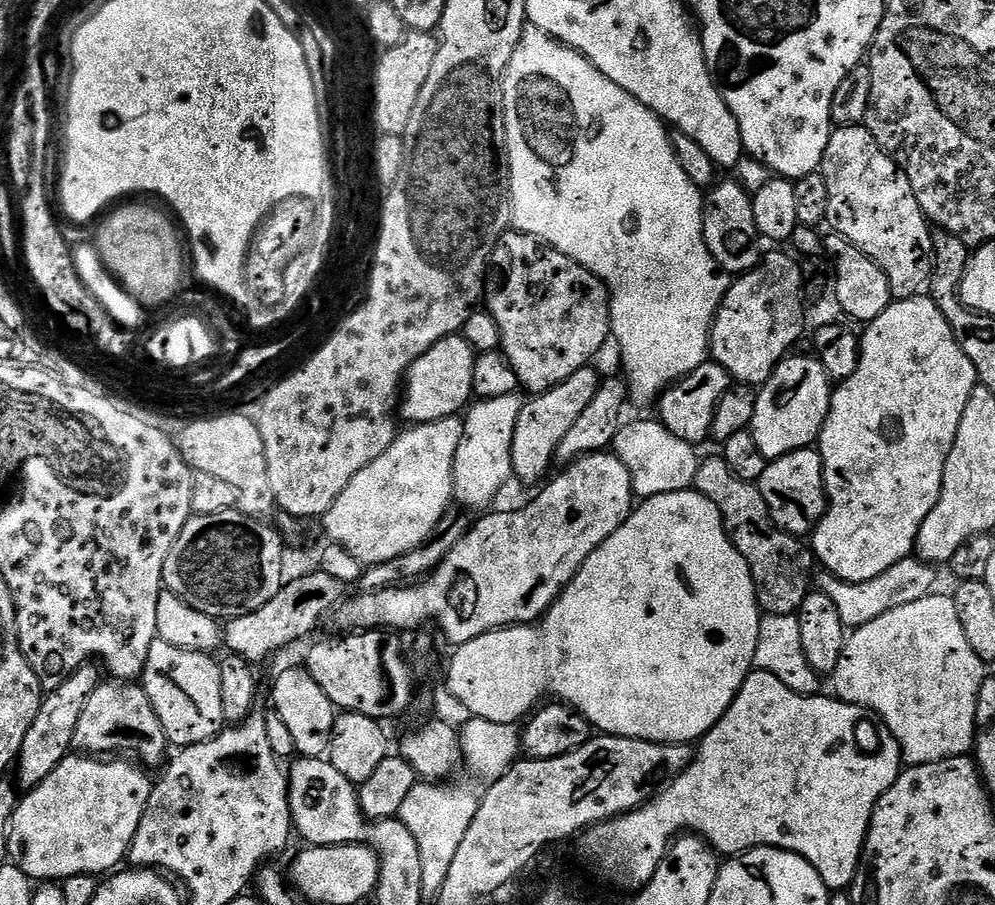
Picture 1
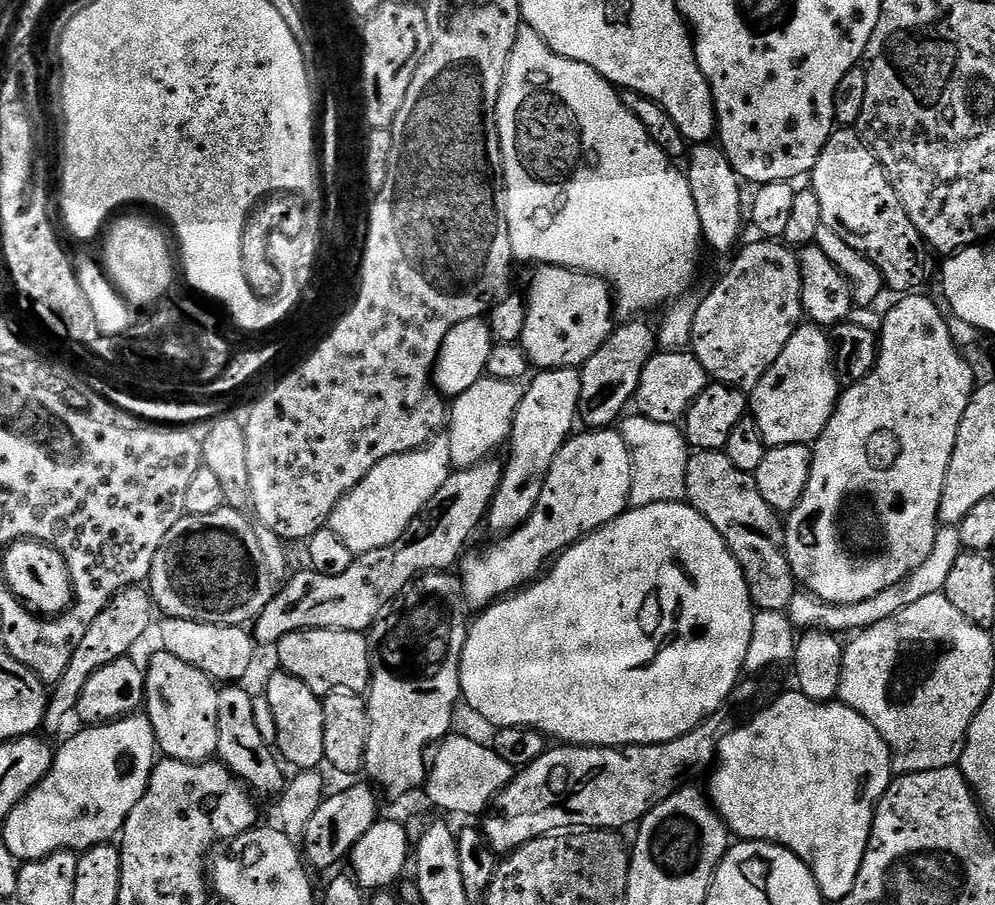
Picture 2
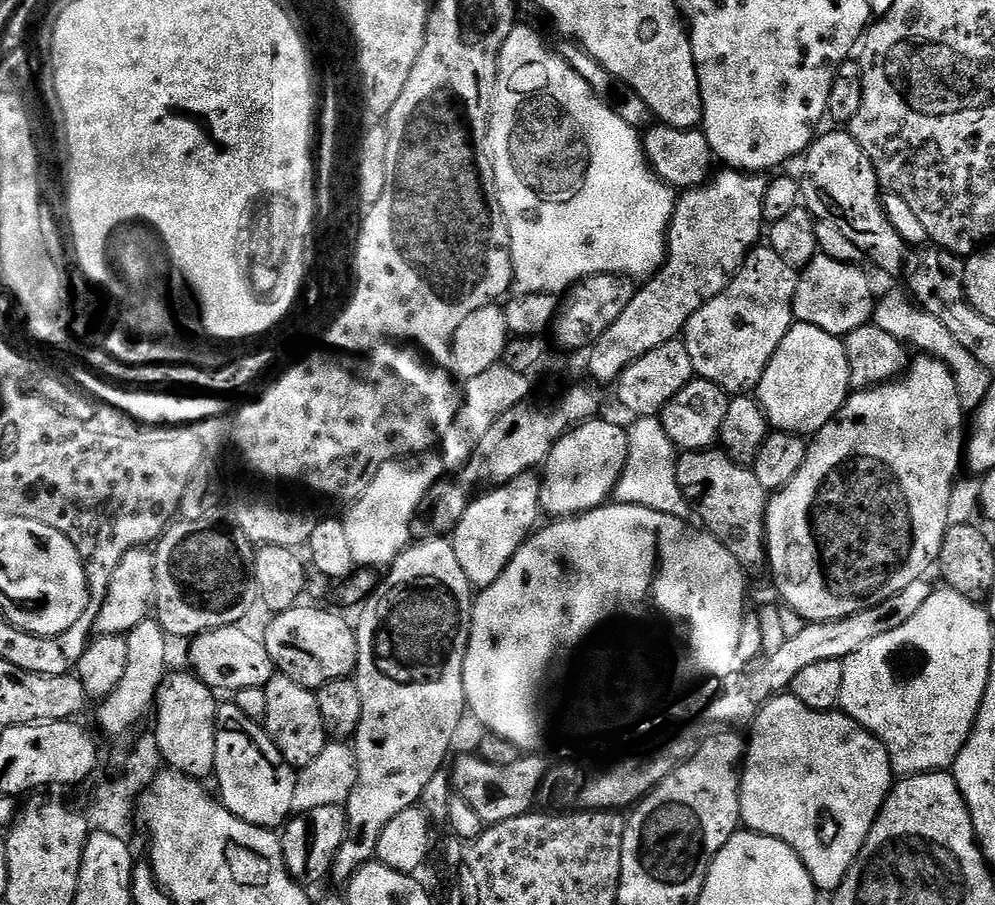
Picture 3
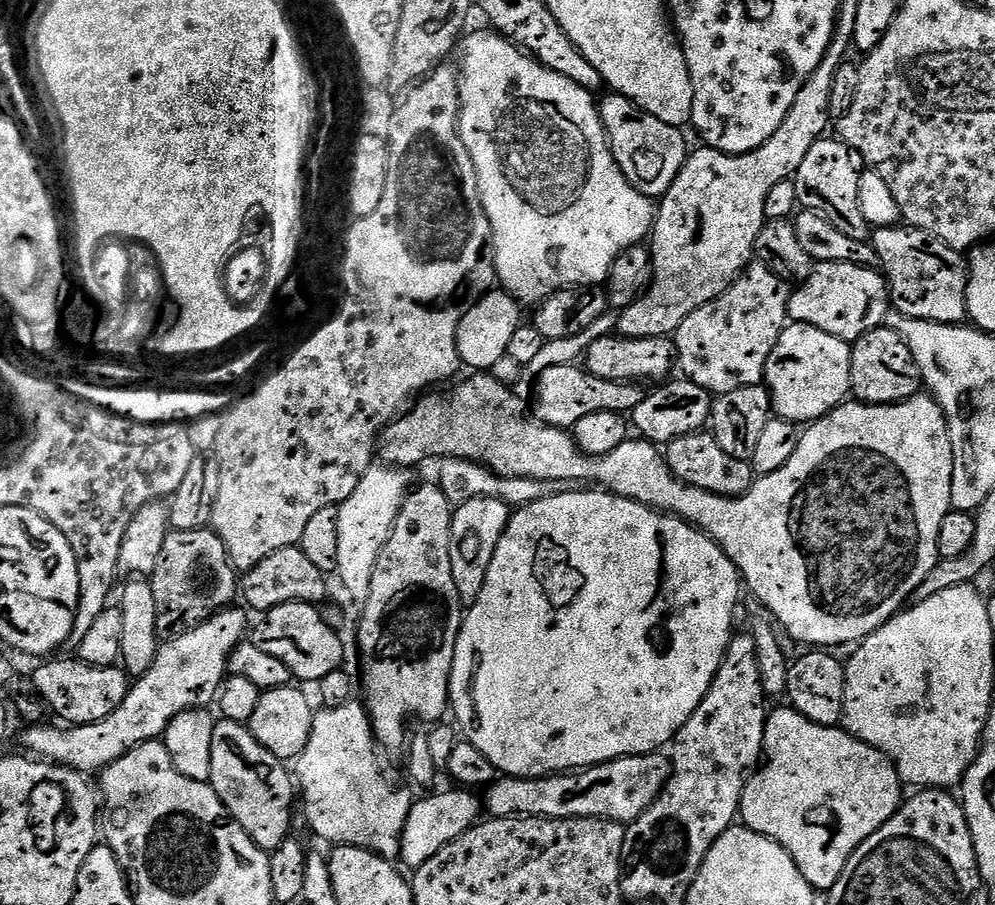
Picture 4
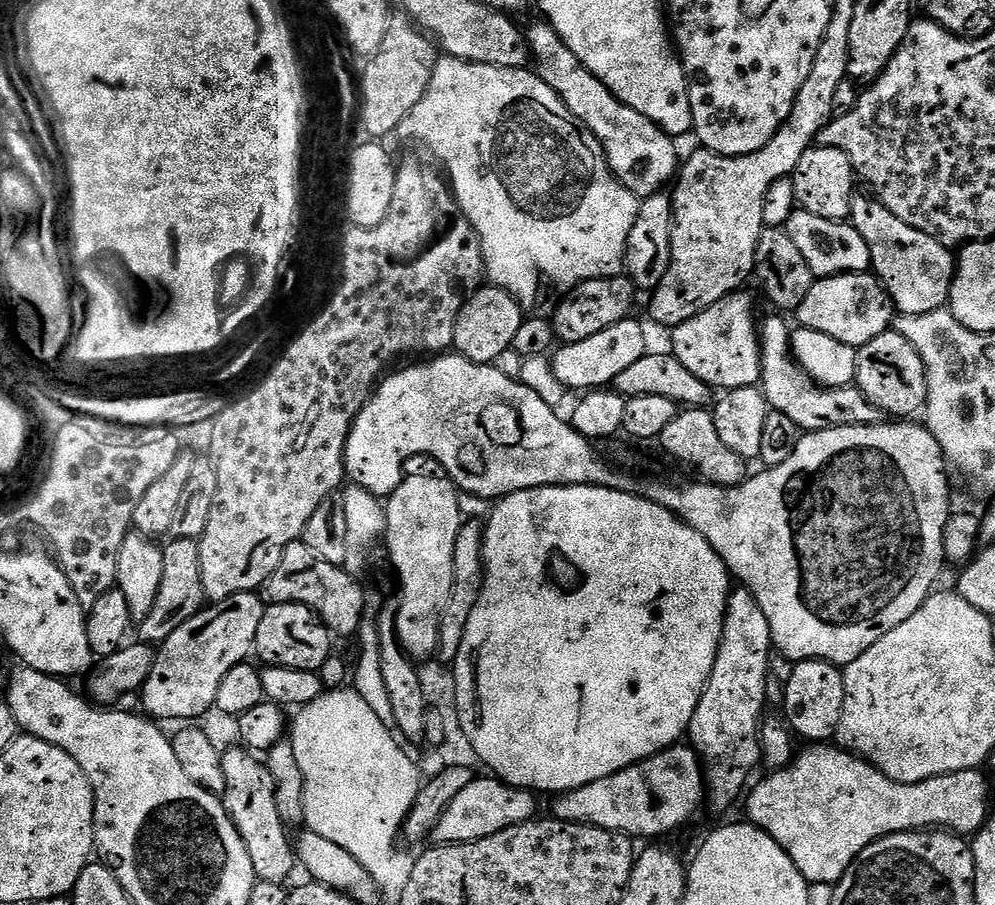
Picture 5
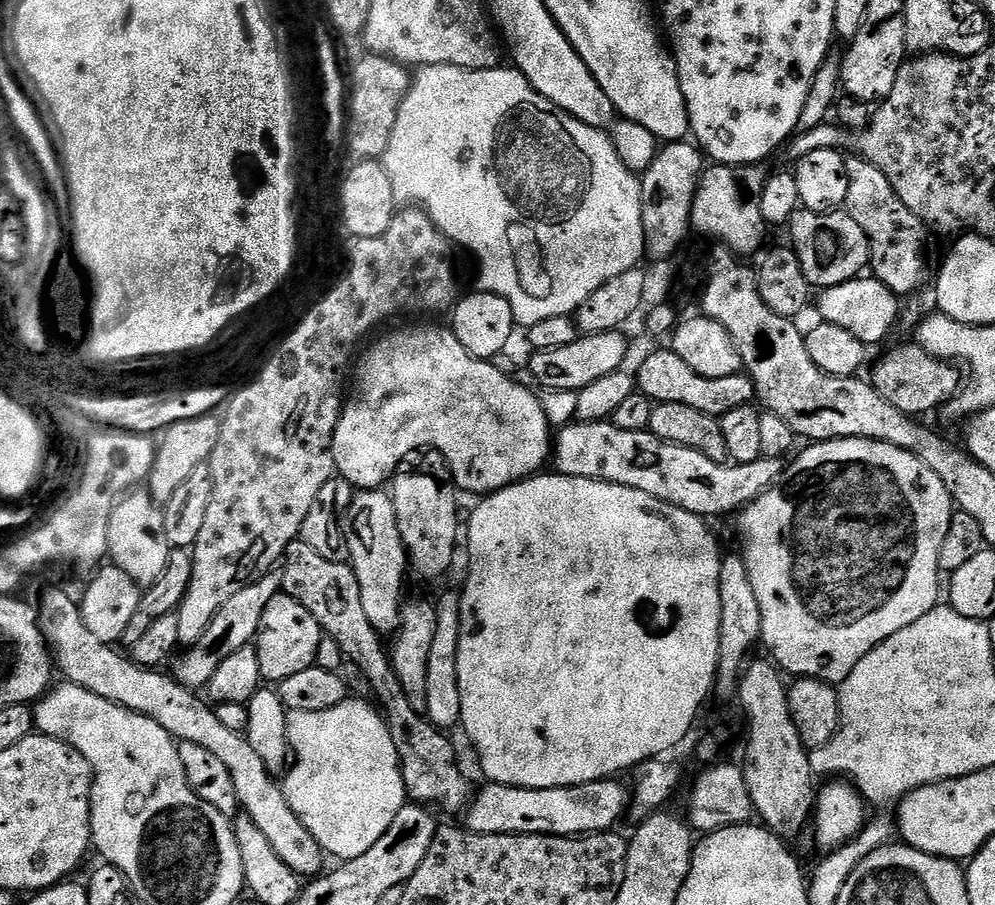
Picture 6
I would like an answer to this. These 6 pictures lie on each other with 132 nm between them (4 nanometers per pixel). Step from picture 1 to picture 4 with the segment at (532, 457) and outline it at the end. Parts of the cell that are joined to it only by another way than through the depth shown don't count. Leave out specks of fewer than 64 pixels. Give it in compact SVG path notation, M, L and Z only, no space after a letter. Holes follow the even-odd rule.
M474 498L453 511L450 562L454 570L454 586L458 586L461 604L470 606L478 598L478 594L482 594L482 586L486 586L488 567L506 530L509 515L509 505L494 498Z

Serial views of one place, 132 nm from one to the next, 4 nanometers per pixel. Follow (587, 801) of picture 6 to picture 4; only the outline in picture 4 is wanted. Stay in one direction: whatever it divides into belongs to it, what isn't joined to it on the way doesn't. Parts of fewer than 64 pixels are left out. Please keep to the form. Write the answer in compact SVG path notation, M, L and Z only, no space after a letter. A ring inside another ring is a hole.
M456 790L460 792L436 792L424 794L424 797L417 799L412 805L410 814L404 823L404 833L400 835L399 859L404 860L403 867L408 870L415 870L430 862L442 846L454 842L466 830L470 830L481 819L482 804L475 800L473 793L468 790Z

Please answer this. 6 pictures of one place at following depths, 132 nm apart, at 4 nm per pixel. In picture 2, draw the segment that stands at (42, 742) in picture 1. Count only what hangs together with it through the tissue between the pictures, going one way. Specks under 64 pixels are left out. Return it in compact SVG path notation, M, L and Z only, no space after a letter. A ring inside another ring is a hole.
M133 586L125 588L119 592L112 601L94 618L94 623L90 625L90 630L82 637L82 642L78 642L78 650L74 650L74 658L66 666L66 674L51 689L48 698L48 709L44 715L43 731L56 732L64 724L64 719L70 717L76 711L78 698L82 698L82 690L86 682L90 679L90 674L102 670L102 666L110 666L110 662L125 659L128 652L144 635L148 632L148 627L152 624L152 594L147 587Z

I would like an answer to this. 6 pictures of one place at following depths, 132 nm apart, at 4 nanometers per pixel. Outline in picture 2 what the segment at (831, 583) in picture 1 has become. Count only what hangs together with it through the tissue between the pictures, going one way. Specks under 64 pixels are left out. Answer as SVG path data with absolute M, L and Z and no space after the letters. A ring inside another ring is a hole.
M944 526L937 531L934 550L930 550L930 558L918 566L906 578L900 582L894 582L894 586L886 586L882 594L874 594L874 598L866 598L866 602L854 602L853 604L827 604L818 594L807 590L797 590L794 598L790 598L790 606L786 609L790 623L796 630L808 630L813 626L819 626L823 631L833 634L855 634L864 631L865 628L874 626L878 622L886 622L894 614L906 610L906 606L914 606L914 602L928 597L930 594L943 592L946 586L946 578L954 562L958 562L962 549L960 546L960 530L956 526Z

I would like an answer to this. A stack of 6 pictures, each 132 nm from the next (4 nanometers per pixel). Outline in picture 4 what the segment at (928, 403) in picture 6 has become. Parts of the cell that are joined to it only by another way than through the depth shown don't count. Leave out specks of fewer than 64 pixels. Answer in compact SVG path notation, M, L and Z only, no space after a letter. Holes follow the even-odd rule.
M881 326L862 334L852 344L852 361L850 362L851 395L861 404L900 404L921 391L922 381L920 367L910 354L910 346L894 330Z

